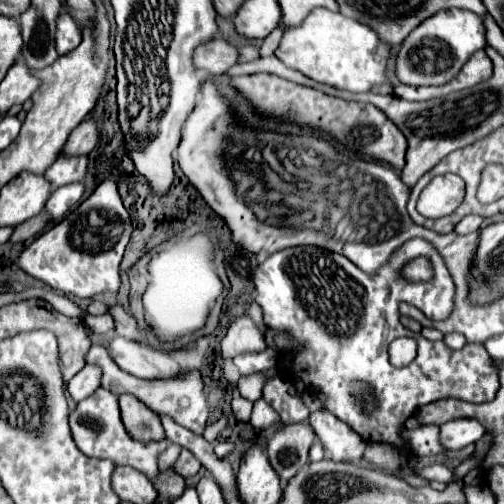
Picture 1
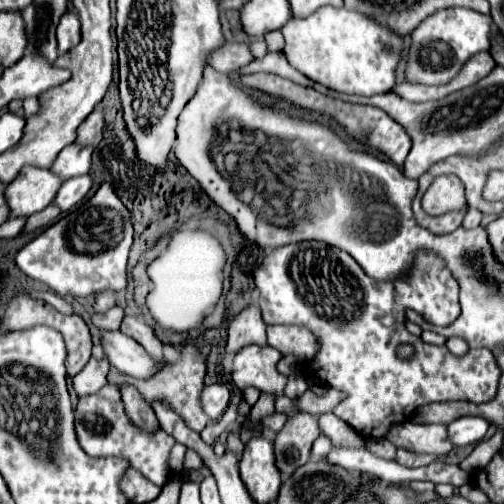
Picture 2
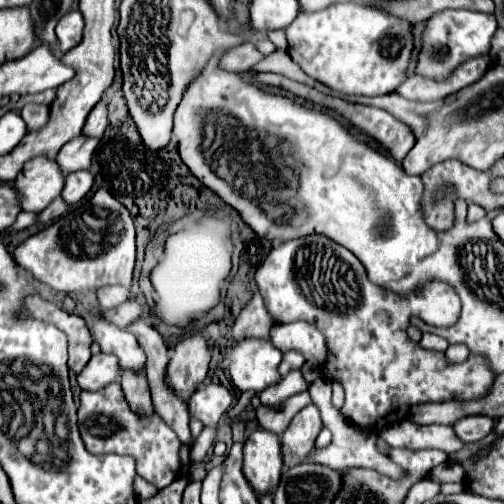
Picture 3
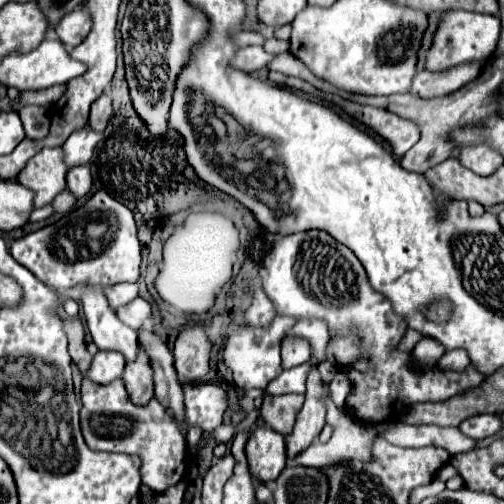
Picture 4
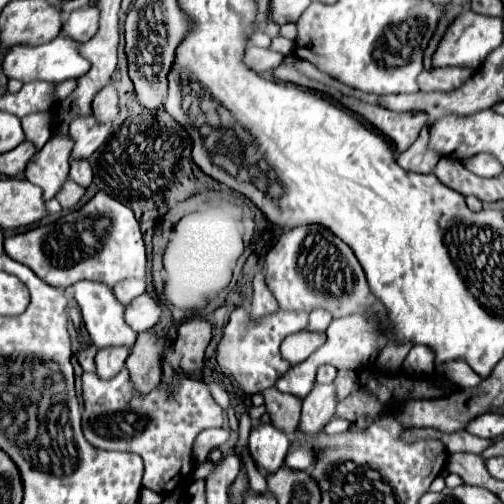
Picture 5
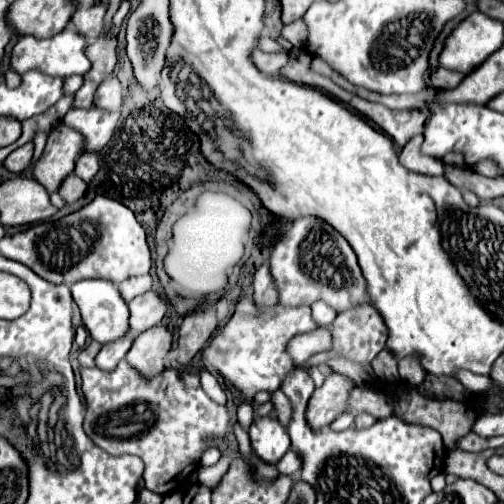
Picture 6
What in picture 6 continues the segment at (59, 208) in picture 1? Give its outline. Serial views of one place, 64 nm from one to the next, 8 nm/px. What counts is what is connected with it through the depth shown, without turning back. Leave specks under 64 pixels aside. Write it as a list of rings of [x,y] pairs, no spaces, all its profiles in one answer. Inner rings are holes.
[[[86,152],[82,154],[78,160],[76,160],[76,168],[74,168],[74,174],[76,176],[82,176],[84,182],[90,182],[94,178],[94,174],[98,172],[98,156],[92,152]]]

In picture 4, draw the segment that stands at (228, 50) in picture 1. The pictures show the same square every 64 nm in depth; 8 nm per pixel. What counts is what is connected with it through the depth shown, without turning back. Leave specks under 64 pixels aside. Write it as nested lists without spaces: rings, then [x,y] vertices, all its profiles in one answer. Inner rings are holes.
[[[246,46],[240,48],[236,52],[236,56],[232,58],[232,68],[240,68],[244,72],[254,72],[254,70],[264,70],[266,64],[272,60],[274,56],[264,52],[260,46]]]

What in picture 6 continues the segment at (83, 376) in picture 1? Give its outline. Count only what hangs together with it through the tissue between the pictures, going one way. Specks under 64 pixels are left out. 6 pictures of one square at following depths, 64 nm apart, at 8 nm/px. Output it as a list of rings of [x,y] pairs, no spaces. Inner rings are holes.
[[[130,332],[128,336],[116,340],[116,342],[110,342],[108,346],[102,346],[102,350],[98,352],[96,356],[96,366],[100,366],[100,370],[104,372],[112,372],[116,368],[116,364],[126,356],[126,352],[130,350],[132,342],[134,342],[134,332]]]

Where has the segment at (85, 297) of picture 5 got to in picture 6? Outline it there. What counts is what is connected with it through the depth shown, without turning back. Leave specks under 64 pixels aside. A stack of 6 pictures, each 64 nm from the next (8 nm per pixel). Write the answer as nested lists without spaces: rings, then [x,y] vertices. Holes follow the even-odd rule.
[[[80,280],[76,284],[70,286],[72,290],[72,298],[76,300],[80,312],[82,312],[82,322],[86,326],[86,330],[90,332],[92,340],[104,344],[110,344],[122,336],[128,334],[128,306],[122,300],[116,284],[108,282],[108,280]]]

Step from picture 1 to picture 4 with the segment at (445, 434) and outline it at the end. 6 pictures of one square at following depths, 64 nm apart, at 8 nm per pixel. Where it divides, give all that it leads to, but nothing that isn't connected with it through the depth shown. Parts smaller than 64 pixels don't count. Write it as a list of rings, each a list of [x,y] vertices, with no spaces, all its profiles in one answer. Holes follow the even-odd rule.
[[[480,414],[464,420],[460,426],[460,432],[472,440],[482,440],[486,436],[496,434],[502,428],[502,422],[498,422],[498,416],[494,414]]]

